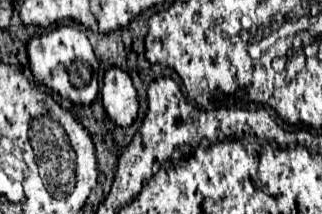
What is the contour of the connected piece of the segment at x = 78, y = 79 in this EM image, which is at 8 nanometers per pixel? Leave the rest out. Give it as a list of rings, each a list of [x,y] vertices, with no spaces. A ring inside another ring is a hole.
[[[59,26],[49,34],[29,40],[29,64],[37,84],[49,86],[73,104],[91,104],[99,94],[99,62],[87,36],[73,26]]]

